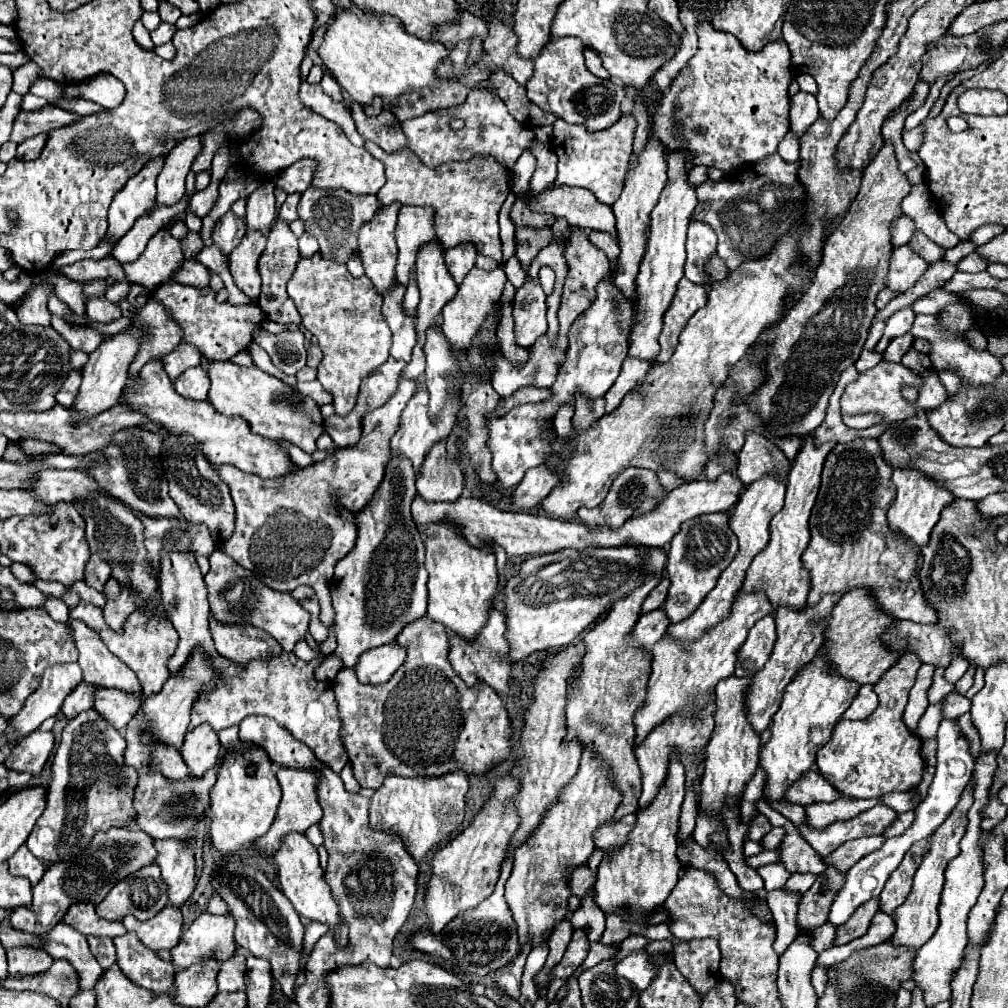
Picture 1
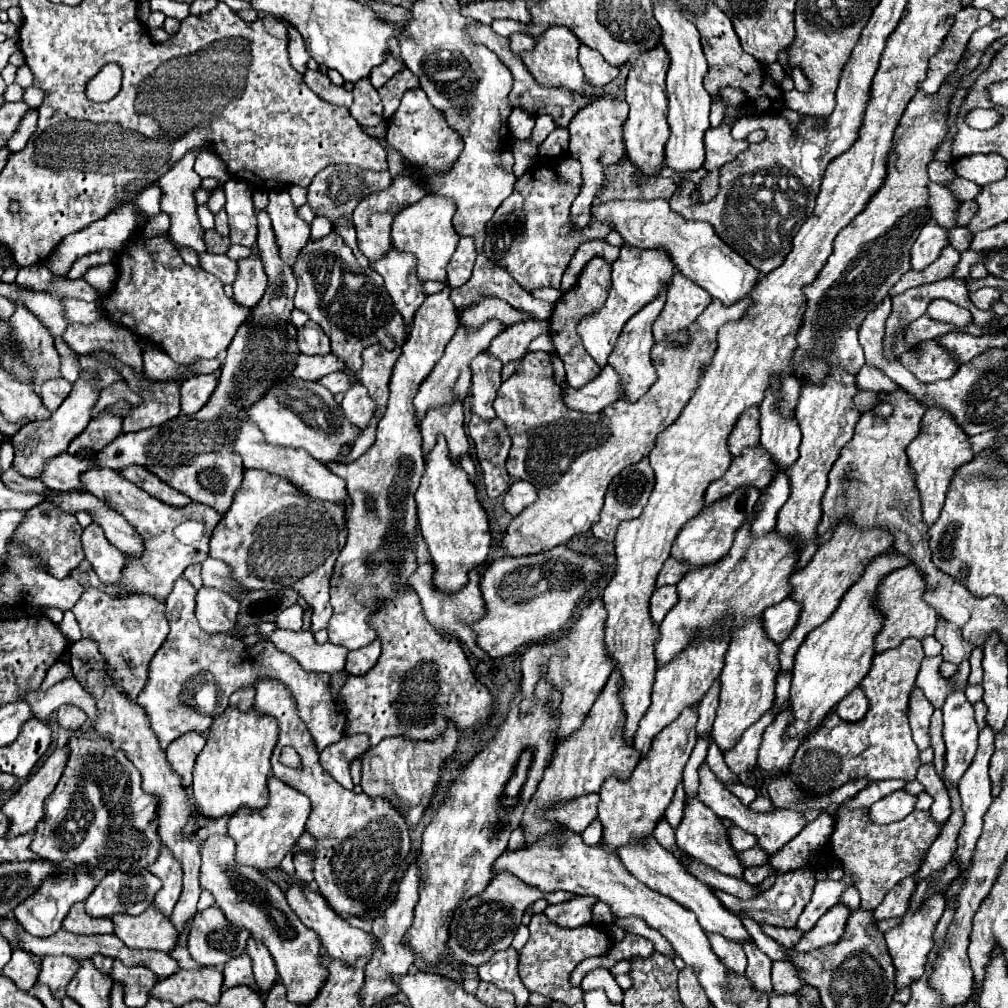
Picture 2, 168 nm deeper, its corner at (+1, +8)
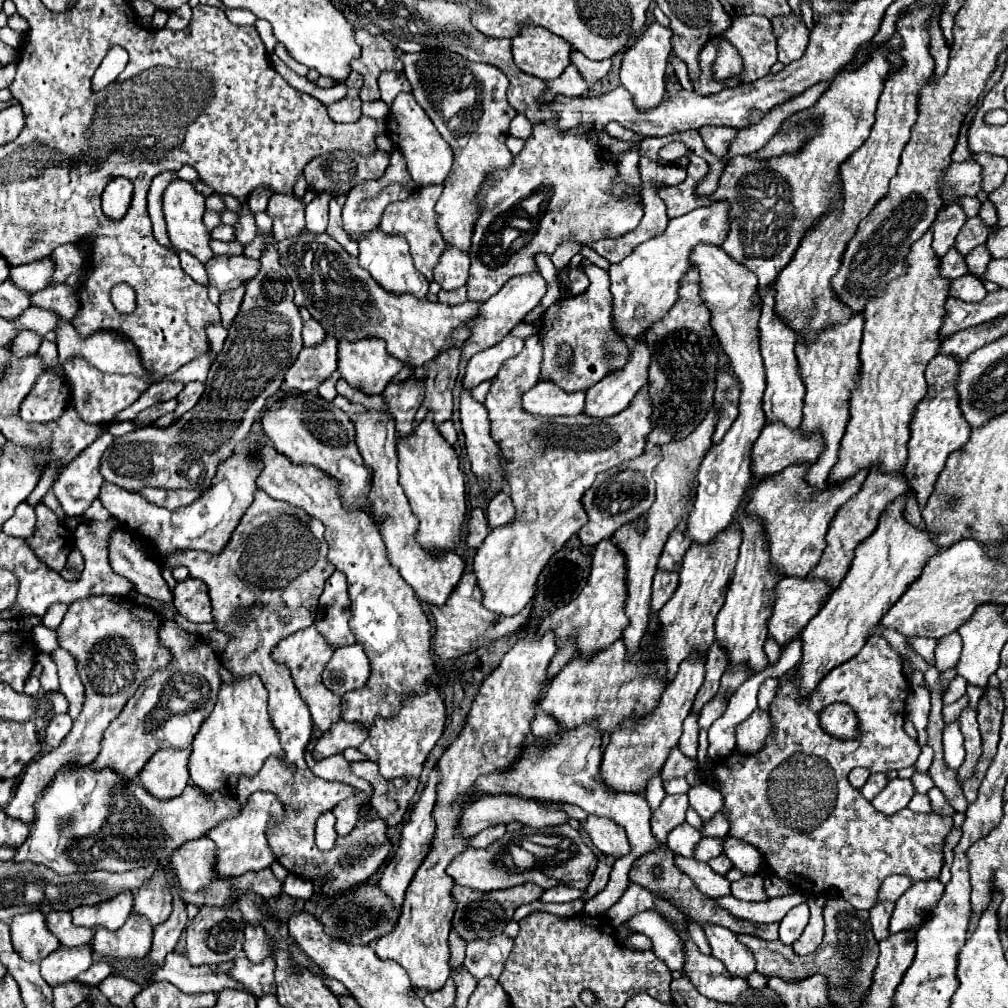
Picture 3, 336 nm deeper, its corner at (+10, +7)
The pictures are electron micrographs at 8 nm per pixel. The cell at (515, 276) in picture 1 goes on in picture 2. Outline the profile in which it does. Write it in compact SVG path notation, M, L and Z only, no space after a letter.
M549 287L534 290L531 294L537 299L549 301L551 303L557 302L563 295L559 289Z

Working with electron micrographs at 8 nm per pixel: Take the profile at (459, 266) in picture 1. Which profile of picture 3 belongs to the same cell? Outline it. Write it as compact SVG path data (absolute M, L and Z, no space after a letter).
M448 247L442 253L440 263L434 269L434 281L446 291L458 289L458 287L466 285L468 269L470 269L470 257L460 249Z

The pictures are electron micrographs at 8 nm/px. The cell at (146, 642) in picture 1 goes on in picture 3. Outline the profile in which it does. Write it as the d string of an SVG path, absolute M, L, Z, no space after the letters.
M92 595L72 603L62 619L62 625L56 629L60 647L70 651L78 661L78 675L86 687L86 701L80 717L74 721L72 731L64 741L32 761L12 797L8 807L4 809L10 817L24 821L28 827L34 821L34 803L38 795L46 789L46 785L54 779L54 775L70 761L78 757L80 765L88 765L100 753L102 733L116 719L116 713L126 705L128 697L160 667L168 665L172 655L168 649L158 643L158 625L160 615L144 605L134 603L126 597L116 595Z

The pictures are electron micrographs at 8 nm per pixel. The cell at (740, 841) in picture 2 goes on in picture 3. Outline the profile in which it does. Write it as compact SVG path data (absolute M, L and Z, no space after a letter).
M704 837L698 847L696 847L696 853L694 857L698 861L710 861L712 857L718 857L722 855L722 845L724 845L724 839L714 839L714 837Z

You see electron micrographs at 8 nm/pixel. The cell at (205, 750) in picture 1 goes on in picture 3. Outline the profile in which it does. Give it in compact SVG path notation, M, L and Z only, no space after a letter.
M160 749L140 771L140 781L146 791L158 799L170 799L188 785L188 755L190 749Z

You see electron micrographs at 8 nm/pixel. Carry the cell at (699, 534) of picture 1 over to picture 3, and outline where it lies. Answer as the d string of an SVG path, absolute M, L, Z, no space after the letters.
M700 243L700 245L696 245L696 249L692 249L690 263L700 273L700 297L704 299L704 303L708 305L708 309L712 313L710 325L712 325L724 353L728 355L728 359L732 363L732 371L738 377L740 387L742 387L738 419L728 429L722 443L714 445L706 453L706 457L700 465L700 473L698 473L700 485L698 485L696 501L694 501L694 509L690 511L690 517L688 517L686 537L692 543L706 545L734 521L740 503L746 499L748 483L752 477L750 447L752 447L756 435L760 435L760 429L766 425L764 413L760 409L766 383L764 383L762 357L760 357L760 349L758 349L760 309L752 307L752 295L756 293L756 287L758 287L756 275L748 273L748 269L744 269L744 265L736 265L736 261L732 261L728 257L728 253L724 253L722 247L708 245L708 243Z

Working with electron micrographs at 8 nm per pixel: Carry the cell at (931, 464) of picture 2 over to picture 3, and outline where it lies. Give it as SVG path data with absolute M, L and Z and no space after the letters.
M936 355L928 363L928 369L926 369L928 393L920 401L920 405L914 413L914 419L910 423L912 433L910 433L910 441L908 441L908 465L906 465L908 473L906 473L906 477L908 477L908 485L918 495L920 509L924 509L928 497L932 495L934 483L936 483L940 471L944 469L948 455L954 453L956 449L960 449L962 445L966 445L966 441L972 433L966 419L962 417L960 407L958 407L958 395L954 389L956 375L958 375L958 361L954 357Z

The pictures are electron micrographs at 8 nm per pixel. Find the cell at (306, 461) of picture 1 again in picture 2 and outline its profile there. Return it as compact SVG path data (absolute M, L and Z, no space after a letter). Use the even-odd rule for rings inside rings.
M445 286L443 292L439 294L431 294L425 298L425 302L421 304L421 308L415 312L415 320L413 326L409 330L409 340L405 342L405 346L401 348L401 356L393 368L393 376L391 376L391 396L389 396L389 404L387 410L383 414L383 418L377 424L377 438L373 442L373 446L359 456L357 460L349 462L349 464L329 464L331 472L345 478L347 482L347 490L351 496L351 508L345 512L347 518L347 544L341 550L337 564L335 564L335 572L331 578L331 606L333 606L333 616L329 620L327 632L329 632L329 642L343 646L347 650L357 650L363 648L367 644L371 644L375 640L375 634L369 626L369 616L373 614L373 610L377 608L379 600L385 600L389 596L397 596L399 590L411 590L407 584L407 578L411 576L413 568L417 568L417 562L413 560L413 528L417 524L417 504L415 504L415 490L417 484L421 480L421 472L425 470L425 462L423 462L423 440L421 440L421 430L415 418L415 408L413 408L413 398L421 386L421 382L425 380L425 376L429 376L429 372L433 370L433 366L437 364L437 360L443 356L443 350L447 346L447 342L451 340L453 332L459 326L457 320L457 310L451 302L451 288ZM371 496L375 500L375 510L367 510L365 508L365 498Z

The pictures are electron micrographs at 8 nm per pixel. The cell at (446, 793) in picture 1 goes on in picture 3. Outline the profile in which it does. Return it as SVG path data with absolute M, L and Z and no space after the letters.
M432 687L424 695L416 697L404 697L404 707L400 713L392 719L376 719L374 727L368 733L368 739L358 747L362 755L368 757L368 761L376 763L380 769L380 775L388 781L396 777L420 777L420 771L424 767L424 761L436 741L442 737L444 731L444 703L436 687Z

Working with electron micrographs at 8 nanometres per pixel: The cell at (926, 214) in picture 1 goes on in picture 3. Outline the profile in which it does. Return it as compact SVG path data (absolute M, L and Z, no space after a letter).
M980 217L968 219L956 237L955 248L966 256L974 247L982 245L988 239L990 229L982 223Z

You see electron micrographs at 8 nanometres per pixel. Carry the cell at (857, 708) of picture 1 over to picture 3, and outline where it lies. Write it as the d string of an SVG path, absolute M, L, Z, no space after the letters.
M832 703L820 713L822 729L838 739L852 739L856 735L856 723L856 715L846 703Z

